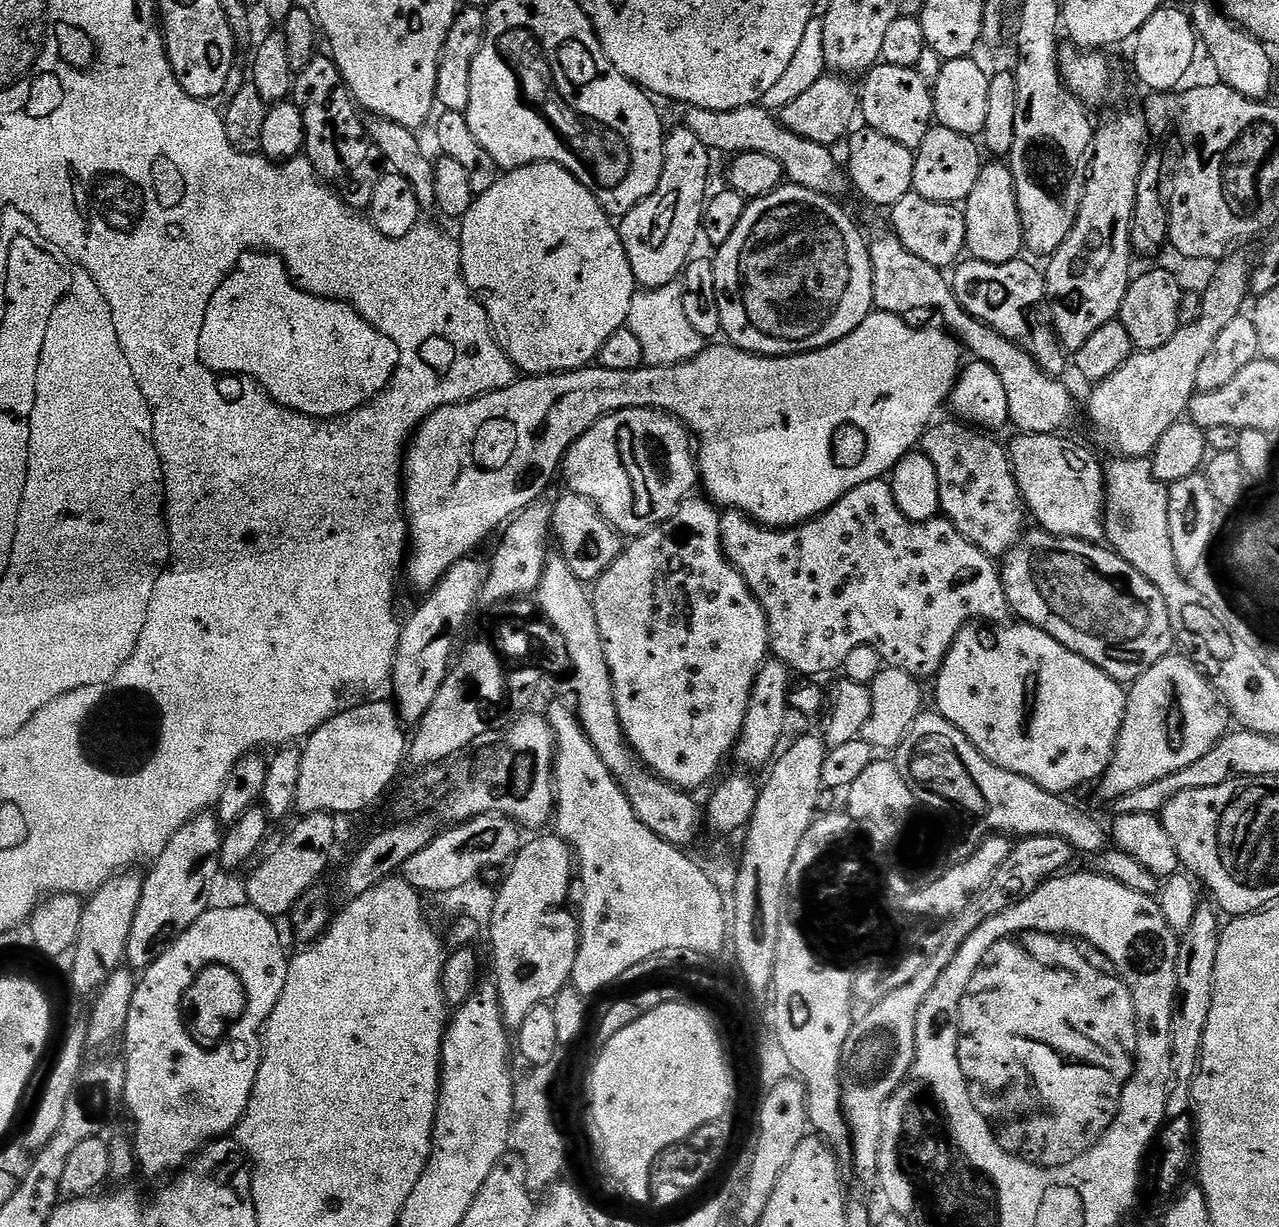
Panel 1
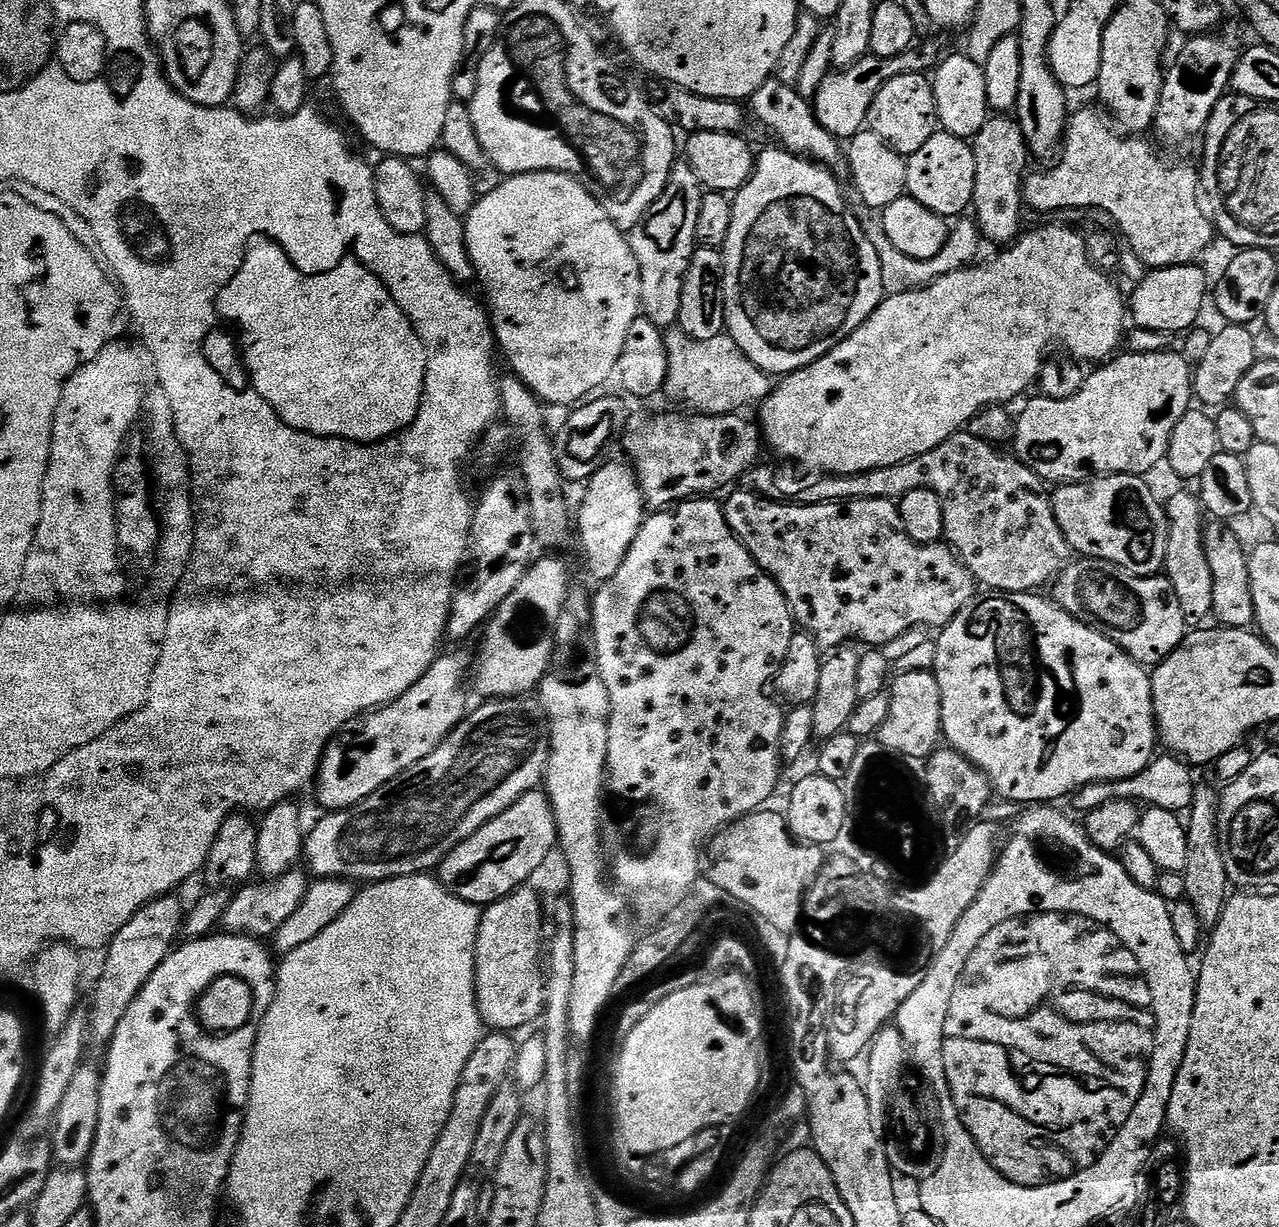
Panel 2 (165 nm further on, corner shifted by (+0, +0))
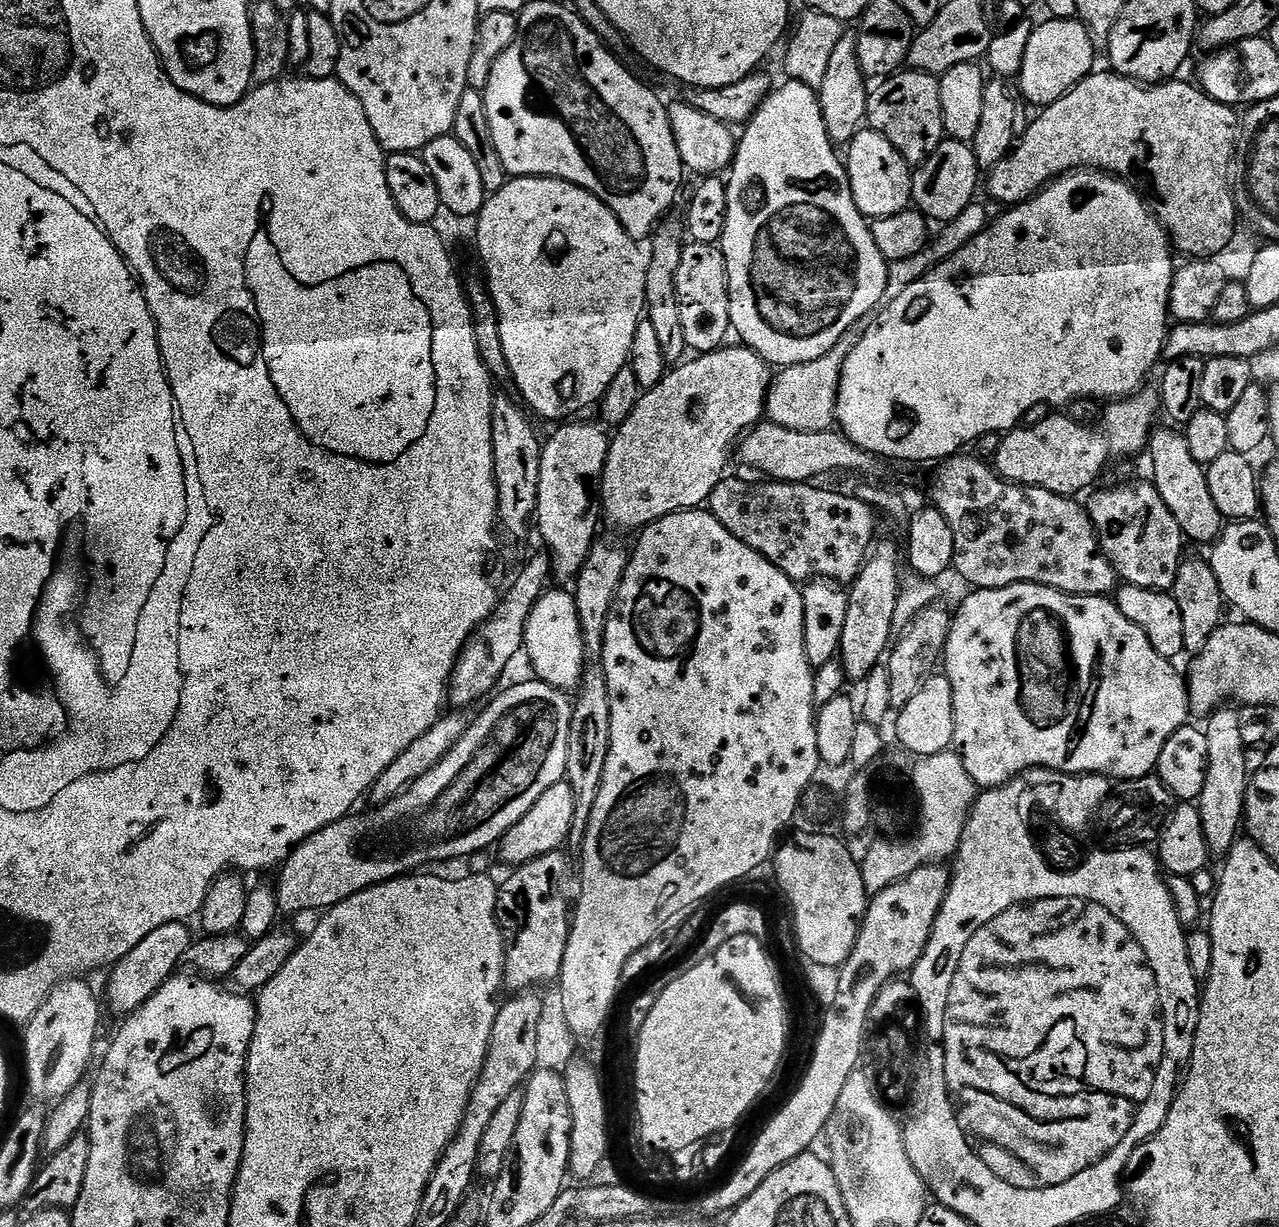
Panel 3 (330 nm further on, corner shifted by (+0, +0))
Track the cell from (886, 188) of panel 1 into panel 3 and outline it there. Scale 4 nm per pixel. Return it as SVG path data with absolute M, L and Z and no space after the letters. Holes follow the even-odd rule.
M871 130L857 132L856 137L846 146L846 167L854 202L858 206L858 210L869 221L886 218L890 214L898 214L912 204L913 169L902 158L902 154L898 154L898 150L894 150L894 146L890 146L890 142L886 142L886 138L882 138L882 134Z

